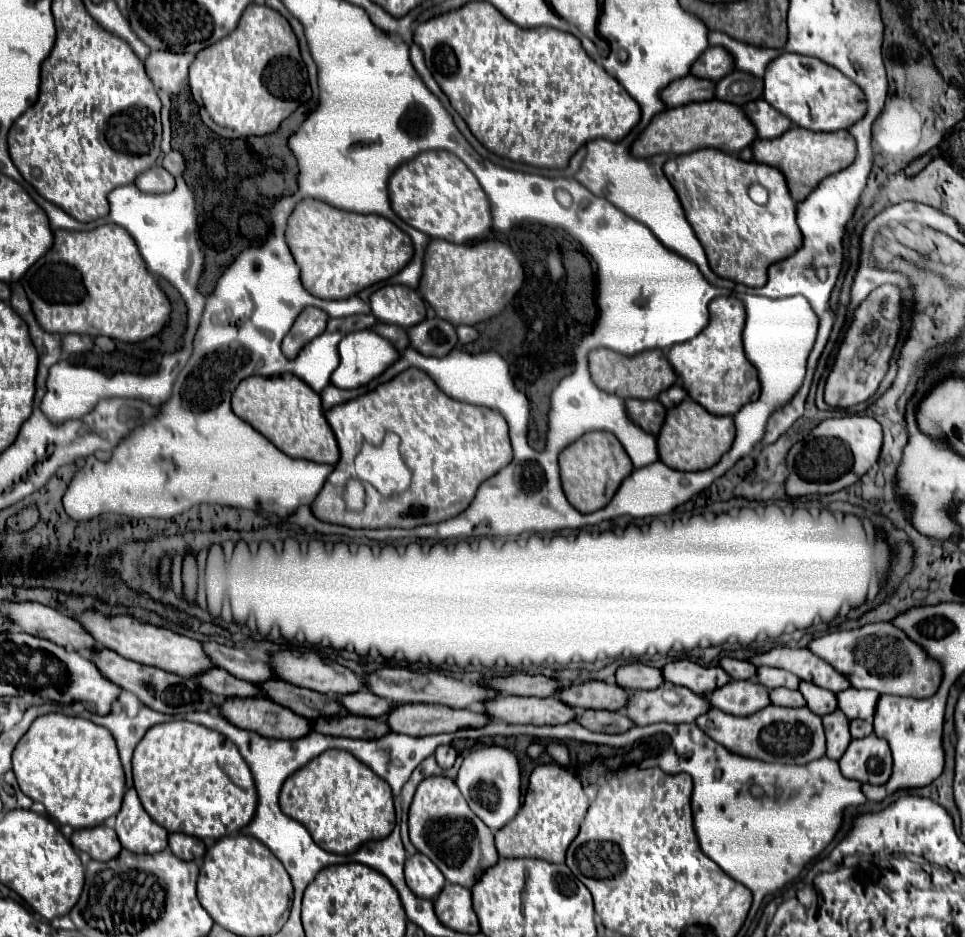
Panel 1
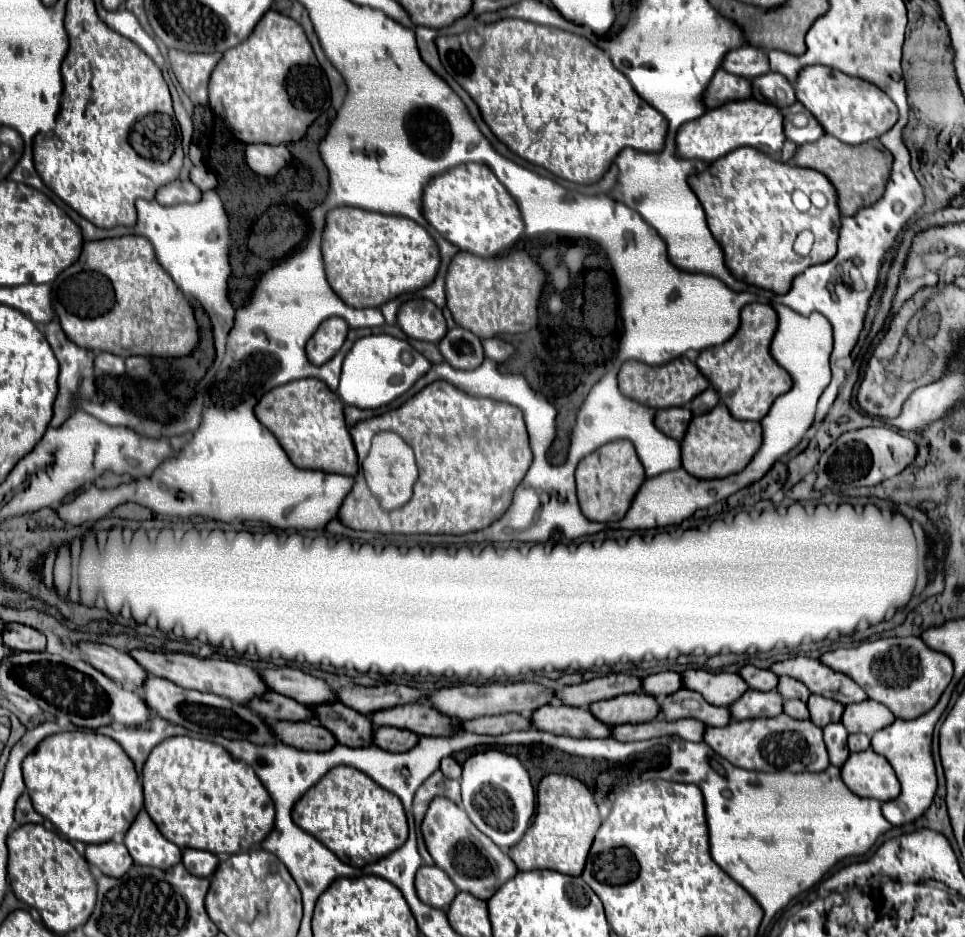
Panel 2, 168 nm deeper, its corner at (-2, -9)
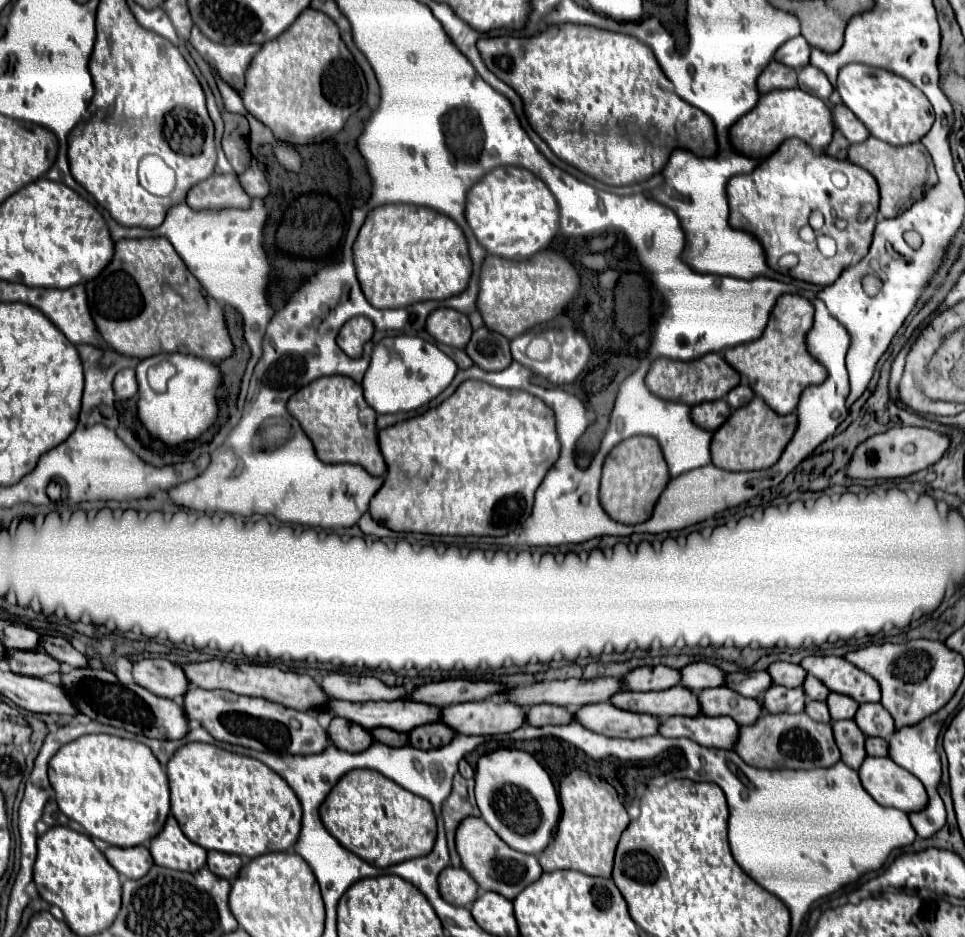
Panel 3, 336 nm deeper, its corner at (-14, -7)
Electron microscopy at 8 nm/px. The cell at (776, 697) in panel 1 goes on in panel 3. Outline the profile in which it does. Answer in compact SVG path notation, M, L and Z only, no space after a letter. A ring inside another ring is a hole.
M806 701L806 715L814 721L822 721L822 723L830 723L830 715L828 715L828 707L820 701Z

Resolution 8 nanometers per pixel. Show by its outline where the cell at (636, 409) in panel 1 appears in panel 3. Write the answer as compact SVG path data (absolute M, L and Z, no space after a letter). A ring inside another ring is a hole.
M724 399L700 403L690 409L690 417L692 417L694 425L698 425L704 431L716 431L728 415L730 415L730 407L726 405Z

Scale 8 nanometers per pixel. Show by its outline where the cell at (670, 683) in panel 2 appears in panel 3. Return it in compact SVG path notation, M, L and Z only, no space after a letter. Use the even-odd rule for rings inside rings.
M690 663L684 669L680 669L680 685L698 693L706 687L720 687L724 685L724 673L710 665L710 663Z

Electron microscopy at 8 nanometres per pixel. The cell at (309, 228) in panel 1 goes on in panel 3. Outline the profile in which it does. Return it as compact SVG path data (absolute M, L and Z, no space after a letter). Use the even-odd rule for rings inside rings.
M380 205L368 213L352 245L356 277L376 309L398 309L426 299L448 299L466 289L472 263L460 227L428 207Z

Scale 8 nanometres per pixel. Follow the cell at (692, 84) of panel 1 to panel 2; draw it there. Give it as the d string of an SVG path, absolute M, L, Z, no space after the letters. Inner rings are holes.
M724 69L716 71L706 93L706 101L710 109L720 107L728 101L738 101L738 99L748 99L748 97L752 97L752 81L726 73Z

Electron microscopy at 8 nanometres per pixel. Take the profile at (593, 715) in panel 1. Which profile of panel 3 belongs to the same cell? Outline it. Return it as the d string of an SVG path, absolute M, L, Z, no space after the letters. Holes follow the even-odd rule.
M696 715L696 717L666 717L660 721L658 735L662 737L688 737L704 747L718 747L718 749L732 749L732 741L736 741L736 721L732 717L708 717L708 715Z

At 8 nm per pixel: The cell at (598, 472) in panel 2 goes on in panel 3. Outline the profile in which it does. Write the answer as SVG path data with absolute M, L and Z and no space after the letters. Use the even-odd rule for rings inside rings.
M644 435L624 439L604 459L600 481L600 505L614 521L626 525L642 523L652 515L654 503L664 491L668 479L668 467L656 439Z

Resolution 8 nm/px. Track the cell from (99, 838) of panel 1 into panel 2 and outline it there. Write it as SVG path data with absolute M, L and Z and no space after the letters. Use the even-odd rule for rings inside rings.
M114 841L88 845L84 857L88 859L90 865L96 865L108 877L120 877L128 873L128 869L134 863L128 849L122 843L114 843Z

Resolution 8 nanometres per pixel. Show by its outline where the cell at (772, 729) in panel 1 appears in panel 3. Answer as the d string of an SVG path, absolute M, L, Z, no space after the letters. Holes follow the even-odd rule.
M764 713L756 723L740 727L734 751L744 763L762 769L816 769L832 767L840 761L840 751L832 737L830 723L816 723L806 713Z

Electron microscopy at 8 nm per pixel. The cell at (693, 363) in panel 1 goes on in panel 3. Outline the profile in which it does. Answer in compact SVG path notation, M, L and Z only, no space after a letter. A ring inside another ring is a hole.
M782 295L778 297L760 339L730 347L724 353L726 363L742 377L746 377L754 395L760 397L778 415L792 413L796 409L800 391L826 379L826 369L808 355L804 345L804 335L812 327L812 313L814 309L808 299L800 295Z

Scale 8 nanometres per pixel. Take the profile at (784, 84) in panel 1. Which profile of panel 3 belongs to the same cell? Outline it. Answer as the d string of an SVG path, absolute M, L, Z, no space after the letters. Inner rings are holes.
M844 65L838 71L834 89L838 91L842 103L860 119L868 133L888 145L908 145L918 141L932 125L934 113L928 99L912 83L902 77L866 65Z

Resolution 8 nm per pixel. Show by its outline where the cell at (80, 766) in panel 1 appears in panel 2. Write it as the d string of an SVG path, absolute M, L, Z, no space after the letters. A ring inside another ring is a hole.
M84 731L50 735L36 747L32 755L24 759L22 771L34 809L46 819L50 819L72 841L84 841L84 843L112 841L116 835L124 835L128 831L138 811L144 807L142 783L132 759L114 739L106 735Z

